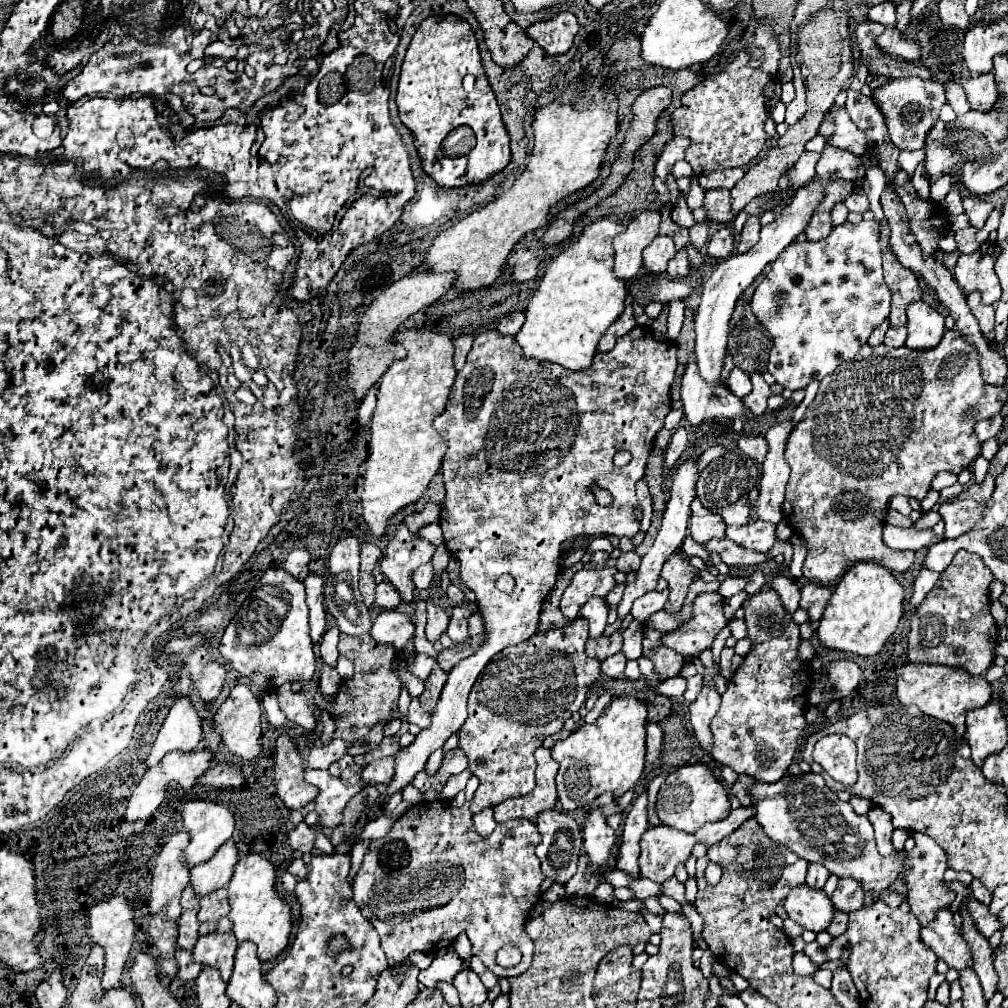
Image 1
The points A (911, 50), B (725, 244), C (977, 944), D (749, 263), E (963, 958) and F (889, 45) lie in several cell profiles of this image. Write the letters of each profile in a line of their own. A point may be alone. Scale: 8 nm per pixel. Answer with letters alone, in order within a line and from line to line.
A F
B
C
D
E

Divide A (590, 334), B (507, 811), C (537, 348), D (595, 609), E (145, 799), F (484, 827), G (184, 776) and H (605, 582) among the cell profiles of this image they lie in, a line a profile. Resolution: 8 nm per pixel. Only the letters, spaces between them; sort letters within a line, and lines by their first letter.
A C
B
D
E G
F
H

